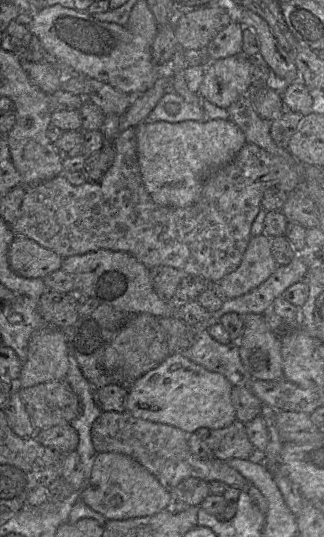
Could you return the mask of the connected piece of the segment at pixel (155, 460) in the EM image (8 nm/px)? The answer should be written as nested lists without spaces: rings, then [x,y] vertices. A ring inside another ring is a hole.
[[[125,411],[102,412],[91,428],[91,439],[96,453],[115,452],[132,457],[152,473],[168,491],[191,477],[207,483],[220,481],[240,491],[247,491],[249,486],[252,486],[239,472],[231,468],[227,461],[213,457],[195,457],[188,448],[187,435],[178,428],[135,418]]]

